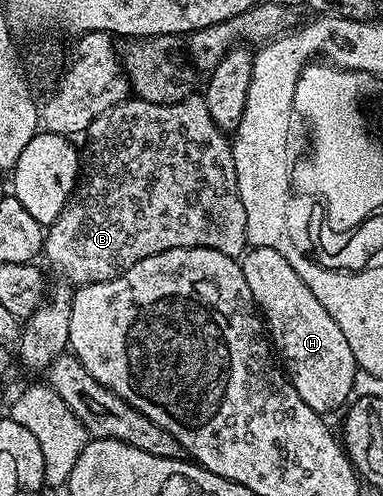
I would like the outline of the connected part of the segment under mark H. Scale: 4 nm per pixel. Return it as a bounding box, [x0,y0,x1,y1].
[239,246,359,413]

